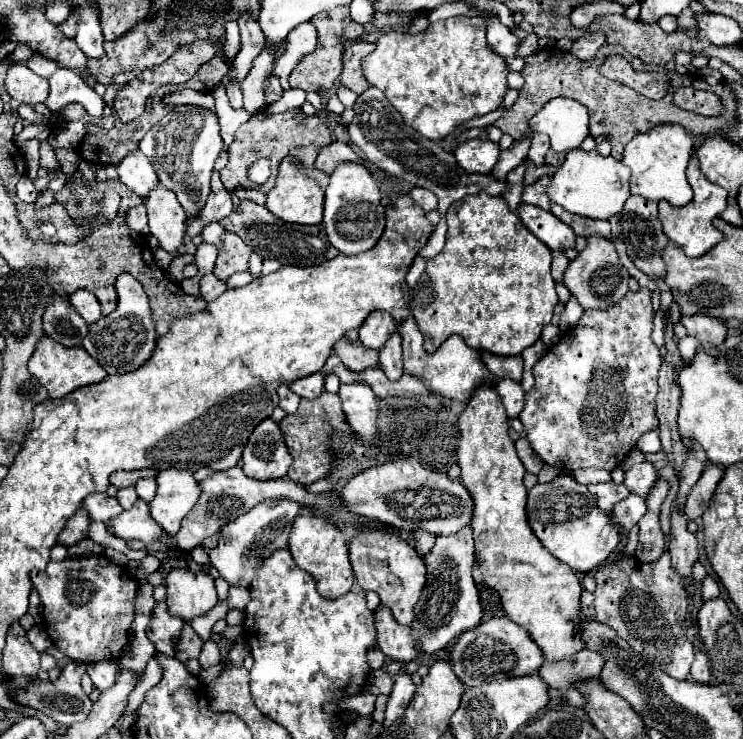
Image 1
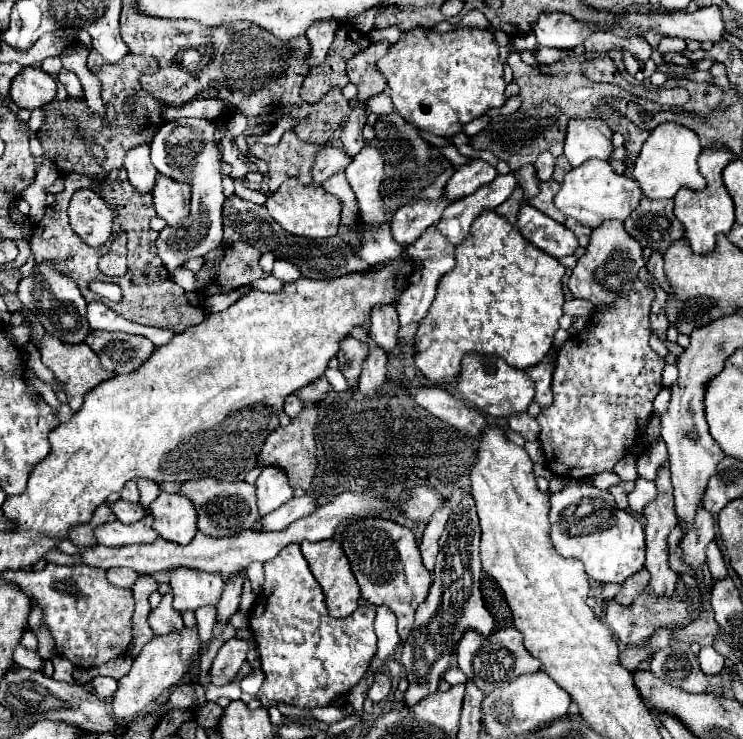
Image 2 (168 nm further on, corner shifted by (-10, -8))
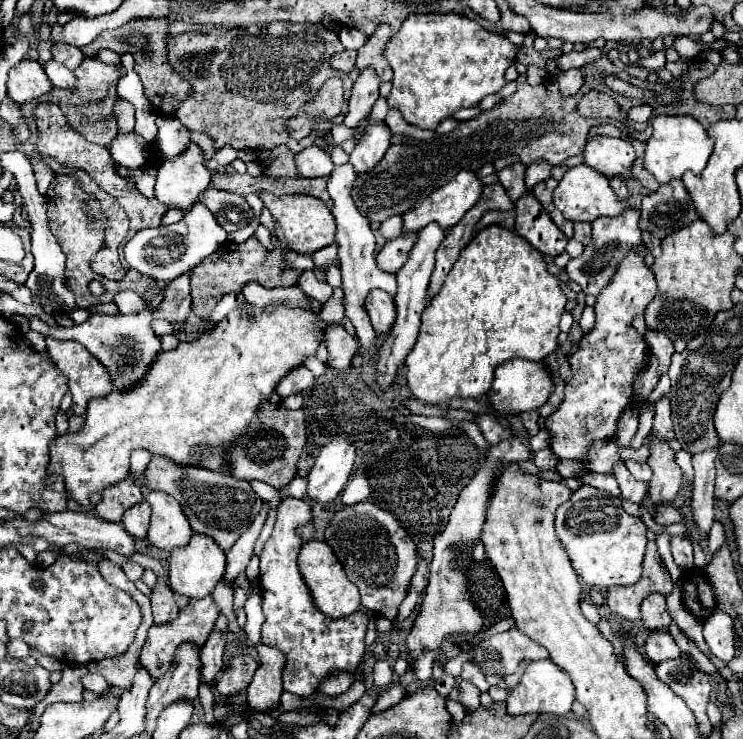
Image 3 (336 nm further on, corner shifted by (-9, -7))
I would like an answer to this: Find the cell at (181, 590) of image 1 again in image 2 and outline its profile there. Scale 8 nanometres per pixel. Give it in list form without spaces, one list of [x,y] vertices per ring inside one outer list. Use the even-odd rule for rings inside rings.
[[[190,568],[170,570],[170,586],[174,594],[174,608],[196,610],[200,606],[216,606],[222,594],[224,578],[220,574],[208,574]]]

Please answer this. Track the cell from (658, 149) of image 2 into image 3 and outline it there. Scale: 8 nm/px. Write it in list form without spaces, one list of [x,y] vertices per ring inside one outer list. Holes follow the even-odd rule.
[[[659,115],[651,121],[651,127],[653,135],[645,147],[645,169],[655,177],[659,185],[669,185],[675,179],[681,179],[685,171],[701,175],[713,151],[713,141],[707,137],[701,123],[687,115]]]

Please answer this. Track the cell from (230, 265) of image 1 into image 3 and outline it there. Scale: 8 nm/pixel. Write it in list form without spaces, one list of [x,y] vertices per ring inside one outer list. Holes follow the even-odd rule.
[[[249,237],[243,243],[233,243],[233,241],[225,241],[215,253],[213,257],[201,261],[199,267],[195,267],[191,271],[191,297],[193,297],[193,311],[197,317],[207,317],[215,303],[221,301],[223,295],[239,291],[243,287],[243,283],[247,281],[257,281],[263,287],[271,289],[271,287],[291,287],[295,285],[297,277],[301,275],[301,271],[289,269],[283,259],[281,259],[281,249],[279,245],[275,247],[275,251],[267,251],[257,237]]]

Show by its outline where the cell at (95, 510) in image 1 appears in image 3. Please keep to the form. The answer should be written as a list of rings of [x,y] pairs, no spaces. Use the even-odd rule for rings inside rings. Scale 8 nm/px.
[[[141,501],[125,511],[121,523],[135,539],[145,539],[149,529],[149,517],[151,517],[151,509],[145,501]]]

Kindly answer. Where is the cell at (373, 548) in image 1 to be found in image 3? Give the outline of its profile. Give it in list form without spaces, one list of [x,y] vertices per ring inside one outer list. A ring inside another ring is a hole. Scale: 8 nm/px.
[[[369,501],[357,503],[335,513],[325,529],[325,541],[335,551],[347,577],[359,587],[361,605],[395,623],[399,605],[407,595],[407,587],[419,561],[415,543],[399,521]]]

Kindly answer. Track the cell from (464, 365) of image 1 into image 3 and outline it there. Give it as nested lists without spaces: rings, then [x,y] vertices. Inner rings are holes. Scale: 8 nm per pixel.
[[[515,359],[515,361],[507,361],[507,363],[499,365],[499,369],[495,371],[493,387],[487,393],[487,399],[489,399],[489,405],[493,407],[495,413],[515,415],[515,413],[539,409],[541,405],[545,405],[551,391],[553,391],[553,381],[541,361]]]

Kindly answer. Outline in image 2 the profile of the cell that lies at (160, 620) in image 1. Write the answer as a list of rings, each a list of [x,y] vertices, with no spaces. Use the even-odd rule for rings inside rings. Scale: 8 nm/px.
[[[172,594],[162,596],[162,602],[158,604],[158,608],[150,612],[148,622],[150,622],[150,628],[154,630],[154,634],[158,634],[158,636],[184,628],[180,612],[174,610],[174,606],[172,606]]]

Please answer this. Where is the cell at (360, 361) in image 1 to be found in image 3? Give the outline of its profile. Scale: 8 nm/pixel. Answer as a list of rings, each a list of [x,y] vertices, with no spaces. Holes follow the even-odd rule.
[[[329,325],[325,329],[325,343],[329,349],[329,367],[347,371],[357,353],[357,339],[341,325]]]

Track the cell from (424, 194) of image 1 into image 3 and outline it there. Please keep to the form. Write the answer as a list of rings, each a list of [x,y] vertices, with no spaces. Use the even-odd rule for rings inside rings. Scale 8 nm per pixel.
[[[401,233],[399,237],[387,241],[383,245],[383,249],[377,253],[379,269],[397,273],[403,267],[403,263],[407,261],[407,255],[409,255],[411,247],[415,245],[415,241],[417,241],[417,233],[413,233],[413,237],[409,237],[409,233]]]

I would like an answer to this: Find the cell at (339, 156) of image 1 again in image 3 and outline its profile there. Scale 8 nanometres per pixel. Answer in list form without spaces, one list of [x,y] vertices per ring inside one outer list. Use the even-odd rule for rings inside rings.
[[[313,145],[309,149],[303,149],[295,157],[297,169],[301,177],[327,177],[333,169],[333,161],[329,157],[329,151]]]

